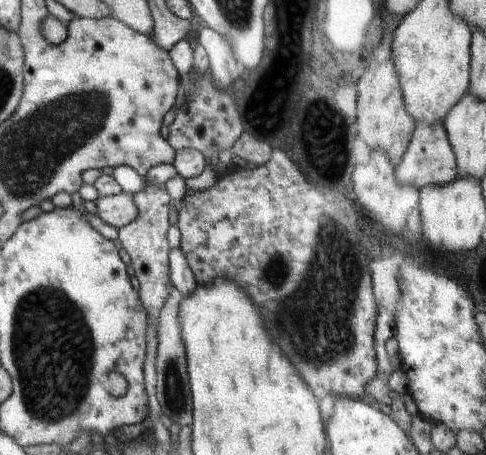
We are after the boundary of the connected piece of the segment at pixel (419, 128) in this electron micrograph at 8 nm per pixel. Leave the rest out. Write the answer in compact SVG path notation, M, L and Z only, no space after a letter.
M443 120L435 124L425 121L416 123L412 142L395 168L397 182L400 185L413 185L418 190L427 185L448 185L457 180L460 170L457 168L456 153L453 152L453 146L450 145Z

